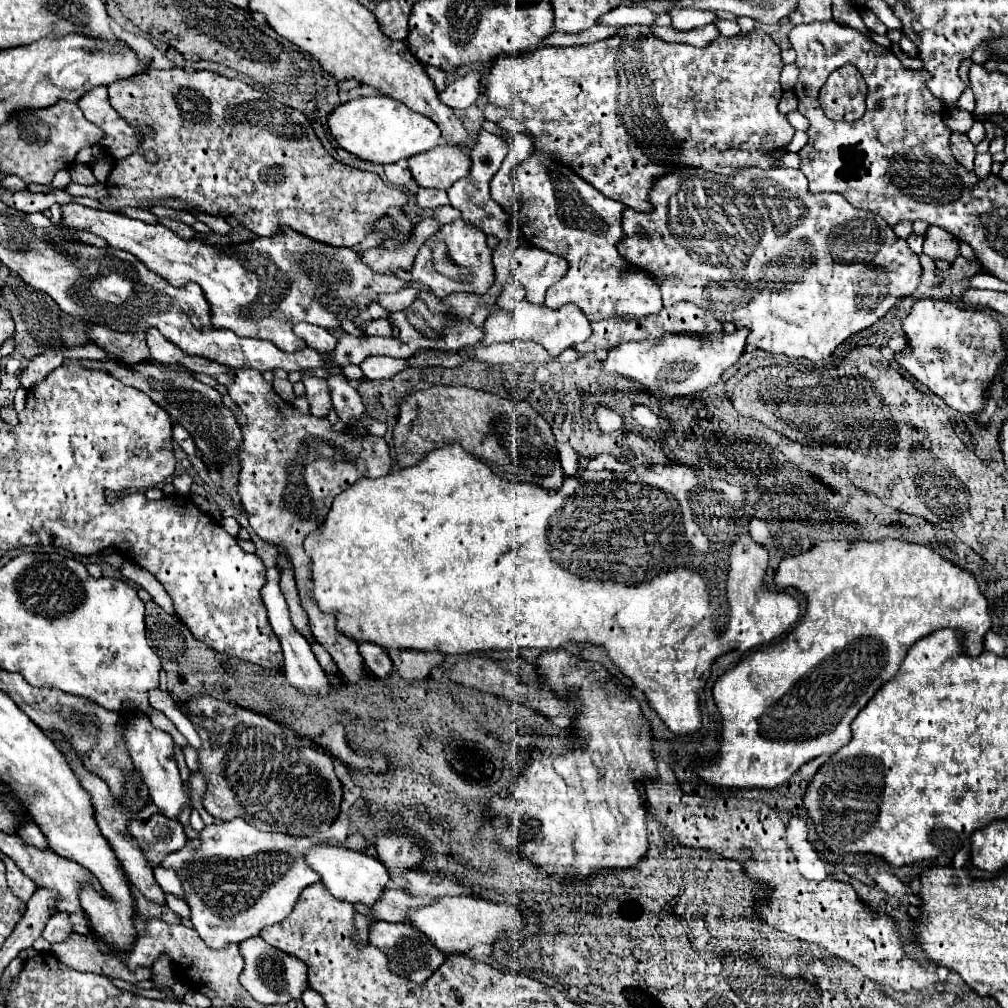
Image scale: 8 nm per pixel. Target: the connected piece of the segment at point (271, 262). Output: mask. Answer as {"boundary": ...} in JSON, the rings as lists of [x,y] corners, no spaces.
{"boundary":[[[68,202],[62,204],[62,220],[66,226],[78,228],[78,230],[86,230],[92,232],[96,236],[102,236],[108,246],[112,248],[120,248],[126,250],[130,254],[134,254],[136,258],[140,258],[140,262],[144,262],[150,270],[154,270],[156,274],[160,274],[162,278],[166,278],[172,286],[184,286],[186,282],[196,282],[200,284],[200,288],[204,290],[204,296],[212,308],[212,324],[214,328],[228,328],[232,332],[236,332],[238,336],[246,336],[246,338],[258,338],[258,340],[270,340],[272,344],[276,344],[280,350],[284,352],[300,352],[306,348],[304,340],[300,340],[298,336],[294,336],[292,326],[300,320],[310,322],[310,324],[318,324],[326,330],[330,328],[338,328],[342,316],[336,316],[332,312],[326,312],[326,304],[348,304],[354,306],[348,312],[350,320],[356,320],[358,310],[366,308],[370,302],[376,300],[378,294],[384,292],[396,292],[404,286],[410,286],[408,282],[396,278],[396,276],[384,276],[384,274],[374,274],[366,264],[360,262],[360,258],[356,256],[356,250],[352,248],[332,248],[320,242],[312,242],[306,236],[294,234],[292,230],[284,230],[282,236],[270,236],[270,238],[256,238],[254,242],[246,242],[246,244],[238,244],[238,246],[228,246],[228,248],[212,248],[202,244],[200,240],[182,240],[176,232],[172,232],[170,228],[162,226],[162,224],[144,224],[140,220],[132,220],[128,216],[116,214],[116,212],[106,212],[106,210],[92,210],[86,206],[80,206],[76,202]]]}

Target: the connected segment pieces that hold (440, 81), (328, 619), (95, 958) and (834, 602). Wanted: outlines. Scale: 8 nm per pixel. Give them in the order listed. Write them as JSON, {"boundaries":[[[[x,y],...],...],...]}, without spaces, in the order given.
{"boundaries":[[[[422,64],[422,66],[424,66],[424,72],[432,78],[438,93],[442,92],[446,88],[446,72],[440,72],[438,68],[434,68],[430,64]]],[[[228,370],[228,374],[232,376],[232,382],[226,386],[230,398],[234,400],[234,404],[238,406],[238,410],[242,412],[242,416],[246,418],[246,424],[240,424],[242,430],[242,442],[238,444],[236,458],[240,462],[240,476],[238,476],[238,494],[240,494],[240,502],[242,508],[250,520],[252,530],[266,542],[277,546],[278,552],[286,552],[290,556],[290,560],[294,562],[294,574],[296,574],[296,588],[300,594],[300,602],[304,612],[308,614],[308,622],[310,622],[310,630],[314,634],[314,638],[328,650],[328,654],[332,656],[332,660],[336,662],[338,670],[342,676],[346,676],[350,682],[358,682],[360,676],[364,674],[364,662],[362,656],[358,654],[358,644],[354,642],[354,638],[342,634],[340,630],[336,630],[336,618],[332,614],[324,614],[318,610],[312,592],[310,592],[310,558],[304,552],[304,538],[312,532],[316,532],[322,524],[324,518],[330,510],[332,500],[344,492],[346,488],[350,488],[356,480],[360,478],[380,478],[386,476],[392,470],[392,454],[390,454],[390,446],[382,436],[354,436],[346,430],[334,430],[334,426],[330,424],[330,420],[324,418],[316,418],[310,412],[302,414],[298,412],[292,404],[284,402],[272,388],[270,382],[266,382],[262,378],[262,372],[258,370]]],[[[70,934],[66,940],[52,944],[52,954],[60,958],[60,962],[66,962],[68,966],[74,966],[76,970],[88,970],[110,978],[122,978],[130,984],[136,984],[140,980],[148,980],[152,976],[152,970],[140,968],[136,972],[128,972],[124,964],[120,964],[120,958],[102,952],[98,942],[94,938],[82,936],[82,934]]],[[[884,538],[884,540],[856,540],[856,542],[844,542],[844,540],[824,540],[818,546],[810,548],[804,554],[798,556],[788,556],[780,562],[778,572],[776,572],[776,584],[780,588],[796,588],[802,590],[808,596],[808,606],[804,612],[804,618],[800,624],[780,642],[774,642],[770,646],[764,646],[756,650],[756,654],[746,656],[742,662],[738,662],[734,668],[726,670],[714,684],[712,694],[716,700],[716,706],[722,714],[722,754],[720,760],[716,760],[712,766],[702,766],[698,772],[700,776],[716,786],[734,786],[734,788],[774,788],[778,784],[784,784],[802,764],[806,764],[812,758],[818,756],[832,756],[836,754],[844,744],[850,740],[850,724],[858,716],[858,712],[870,702],[870,698],[880,690],[882,684],[886,684],[890,678],[896,676],[902,660],[906,658],[910,646],[918,642],[920,638],[940,630],[940,628],[960,628],[964,632],[976,632],[976,648],[966,648],[970,656],[980,656],[984,652],[984,636],[992,626],[992,618],[988,614],[988,600],[982,594],[976,578],[972,572],[958,568],[950,560],[942,558],[938,552],[932,548],[926,548],[922,544],[912,544],[906,540],[896,540],[896,538]]]]}

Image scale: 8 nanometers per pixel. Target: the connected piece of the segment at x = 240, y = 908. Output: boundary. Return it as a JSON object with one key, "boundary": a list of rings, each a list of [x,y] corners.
{"boundary":[[[234,818],[230,822],[216,822],[212,826],[204,826],[198,834],[198,840],[200,846],[192,846],[192,840],[188,840],[184,848],[170,852],[162,864],[176,870],[182,882],[184,900],[192,912],[190,920],[200,938],[210,948],[224,948],[232,942],[238,944],[260,932],[264,926],[282,922],[290,914],[300,892],[320,880],[318,874],[310,870],[304,862],[304,852],[316,842],[310,838],[294,838],[280,832],[260,832],[242,818]]]}

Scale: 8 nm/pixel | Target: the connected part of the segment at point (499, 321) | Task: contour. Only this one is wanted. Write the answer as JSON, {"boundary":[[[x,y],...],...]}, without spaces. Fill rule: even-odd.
{"boundary":[[[496,312],[494,316],[488,318],[486,322],[486,338],[480,340],[480,344],[492,344],[492,342],[508,342],[514,340],[514,332],[510,326],[510,314]]]}

